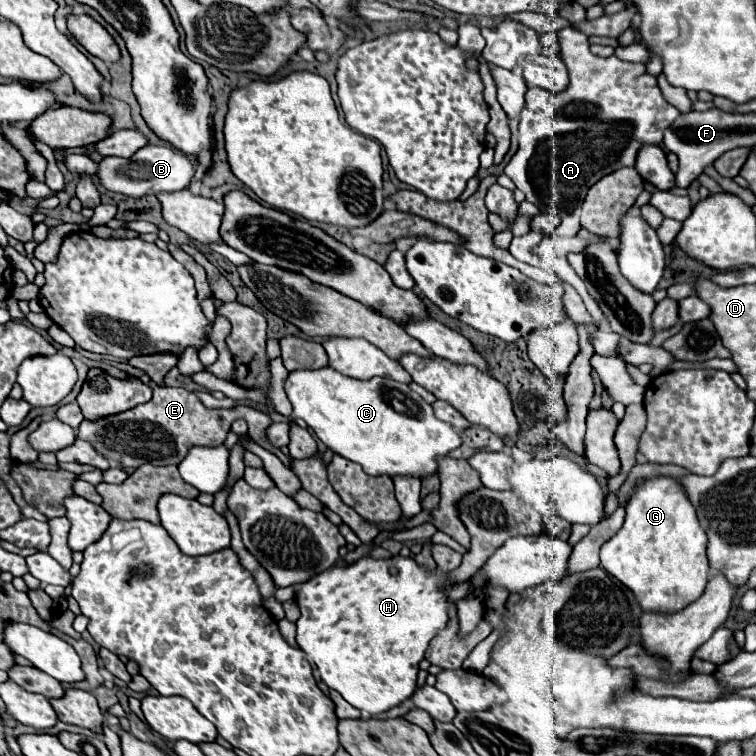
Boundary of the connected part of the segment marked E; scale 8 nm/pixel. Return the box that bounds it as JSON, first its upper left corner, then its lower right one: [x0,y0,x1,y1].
[77,386,289,468]

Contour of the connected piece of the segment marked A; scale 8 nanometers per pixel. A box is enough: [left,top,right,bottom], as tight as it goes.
[505,26,679,236]

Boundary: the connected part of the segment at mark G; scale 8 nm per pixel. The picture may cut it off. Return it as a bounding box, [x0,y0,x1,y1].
[601,476,709,612]

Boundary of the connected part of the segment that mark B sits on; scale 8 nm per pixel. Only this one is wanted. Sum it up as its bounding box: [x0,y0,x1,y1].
[97,146,193,198]

